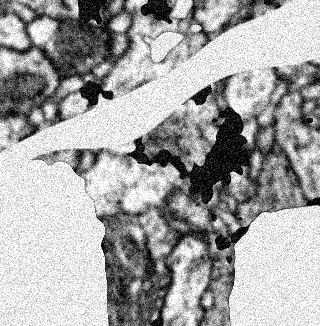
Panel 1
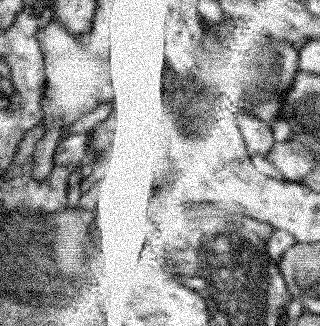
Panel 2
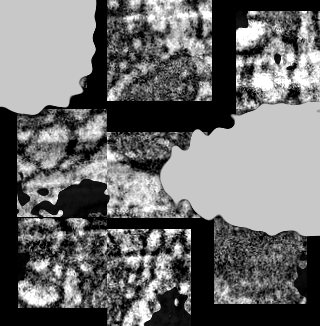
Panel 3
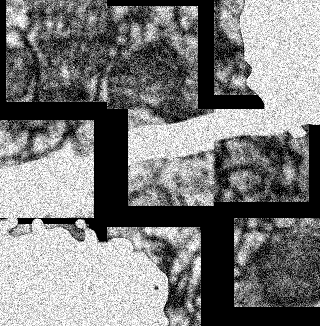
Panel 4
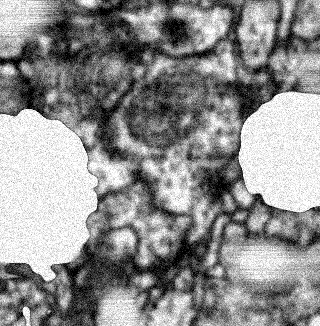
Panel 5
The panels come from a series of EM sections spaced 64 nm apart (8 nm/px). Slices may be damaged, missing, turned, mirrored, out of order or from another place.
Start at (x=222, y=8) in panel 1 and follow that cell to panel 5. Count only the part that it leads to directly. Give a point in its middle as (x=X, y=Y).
(x=79, y=64)

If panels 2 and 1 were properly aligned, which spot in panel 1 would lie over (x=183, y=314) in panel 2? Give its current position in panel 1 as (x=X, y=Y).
(x=175, y=315)

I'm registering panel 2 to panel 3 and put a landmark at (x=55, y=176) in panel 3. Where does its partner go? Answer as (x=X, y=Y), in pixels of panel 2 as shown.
(x=291, y=190)

